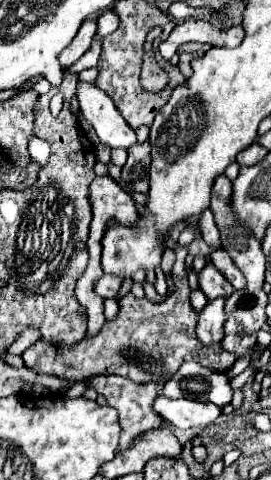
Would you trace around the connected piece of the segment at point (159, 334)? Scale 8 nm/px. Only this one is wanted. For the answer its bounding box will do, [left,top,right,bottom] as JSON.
[21,235,235,384]

